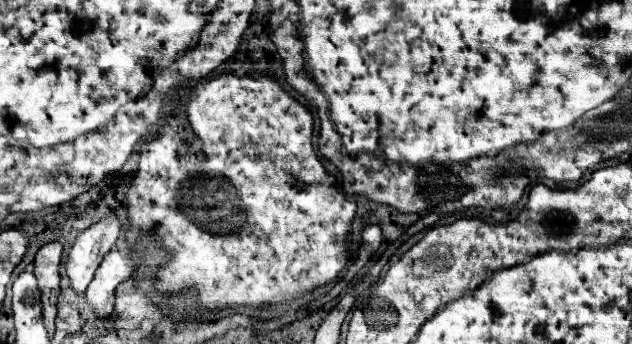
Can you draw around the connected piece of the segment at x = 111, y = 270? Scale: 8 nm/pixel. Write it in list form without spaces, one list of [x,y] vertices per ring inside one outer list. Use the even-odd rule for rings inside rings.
[[[116,248],[108,252],[100,264],[100,268],[94,274],[94,280],[86,288],[86,298],[98,312],[98,316],[110,316],[114,310],[114,300],[116,300],[116,286],[124,282],[132,272],[136,270],[136,264],[132,258],[124,262],[122,252]]]

